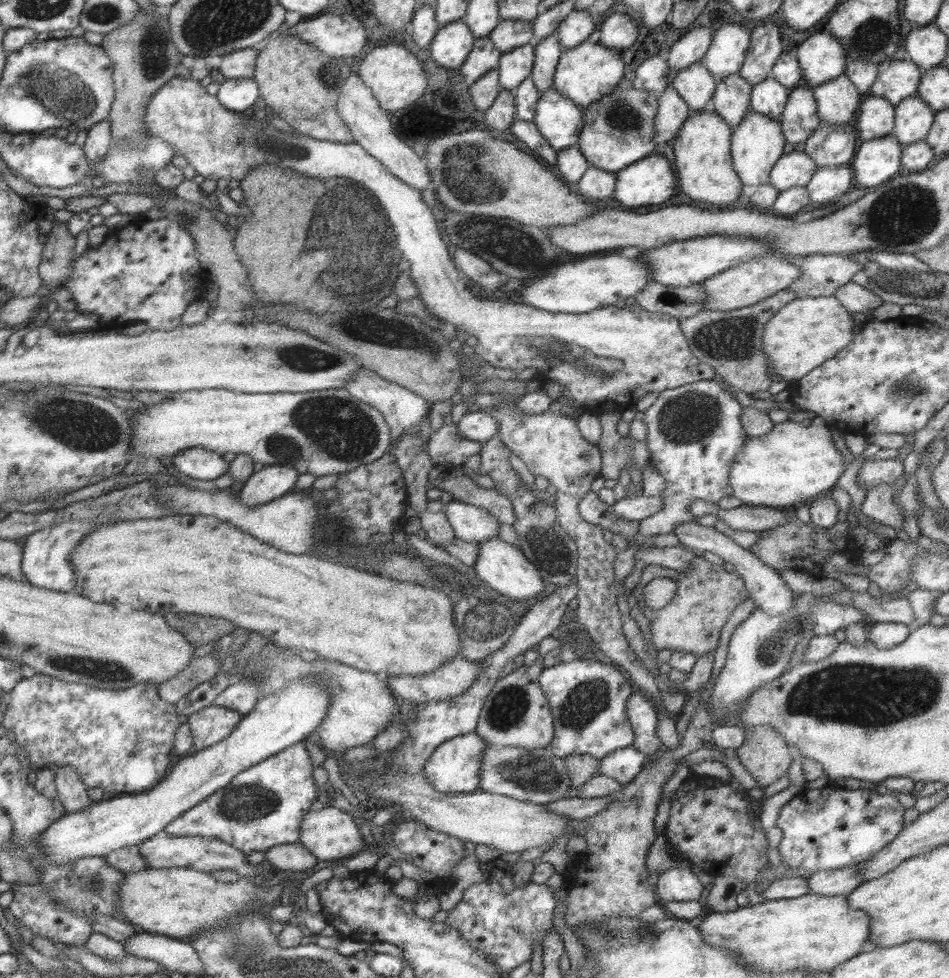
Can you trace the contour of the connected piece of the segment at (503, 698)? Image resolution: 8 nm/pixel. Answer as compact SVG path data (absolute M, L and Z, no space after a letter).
M538 656L533 666L507 669L498 677L479 714L474 731L477 736L489 745L502 747L534 749L548 746L553 736L553 716L538 683L542 668L542 658Z

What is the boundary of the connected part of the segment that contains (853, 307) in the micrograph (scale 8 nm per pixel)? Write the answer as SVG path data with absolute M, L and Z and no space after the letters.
M851 281L837 287L833 295L847 312L855 314L858 318L865 317L882 303L871 291Z

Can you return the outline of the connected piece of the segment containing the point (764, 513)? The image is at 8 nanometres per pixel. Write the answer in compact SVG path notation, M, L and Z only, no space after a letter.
M693 499L693 510L688 510L691 516L713 514L718 520L723 520L733 530L749 530L762 532L786 521L785 513L778 508L760 507L757 505L739 505L736 508L722 509L717 503Z

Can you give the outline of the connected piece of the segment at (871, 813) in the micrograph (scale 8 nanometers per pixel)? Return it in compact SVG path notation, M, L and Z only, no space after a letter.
M834 784L803 790L781 806L775 820L774 826L782 832L776 846L781 864L812 873L861 863L899 834L905 824L903 811L892 792L880 794L874 789L849 790Z

